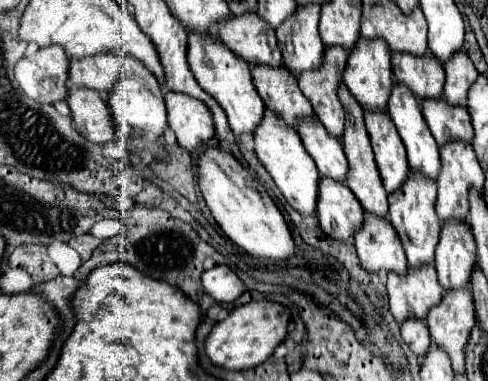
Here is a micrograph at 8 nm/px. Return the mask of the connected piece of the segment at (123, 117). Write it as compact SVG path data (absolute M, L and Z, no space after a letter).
M124 57L122 61L122 75L120 81L116 81L116 87L110 93L108 105L116 117L118 123L126 121L134 131L152 131L154 135L162 135L166 127L166 105L162 89L152 77L152 73L144 67L142 61L136 61L134 57Z

